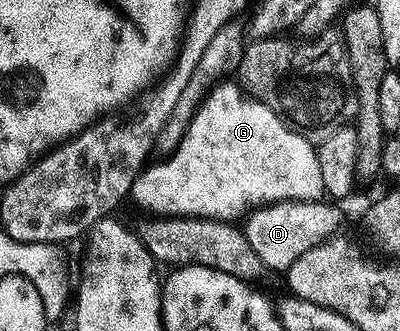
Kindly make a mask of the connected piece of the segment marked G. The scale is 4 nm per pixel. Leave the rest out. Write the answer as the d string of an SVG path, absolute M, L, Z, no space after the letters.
M218 83L209 90L208 96L198 106L193 120L185 129L185 134L183 134L181 142L178 143L176 149L168 154L169 161L161 161L158 165L150 164L148 167L142 169L141 173L135 179L131 194L132 200L135 199L143 208L150 209L150 214L176 215L180 218L213 218L214 221L232 222L234 219L237 219L233 217L238 217L238 219L244 218L254 207L261 207L266 203L276 203L279 201L316 201L325 193L323 179L319 179L319 159L317 158L317 150L314 142L309 142L305 138L308 136L302 135L298 130L290 129L284 121L279 120L274 115L270 106L246 96L240 84L225 84Z

